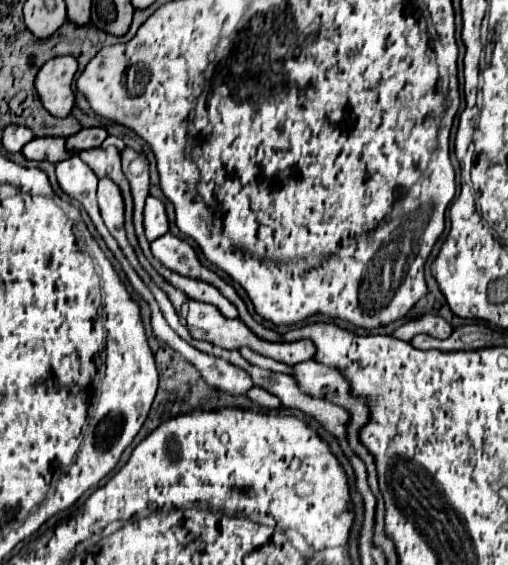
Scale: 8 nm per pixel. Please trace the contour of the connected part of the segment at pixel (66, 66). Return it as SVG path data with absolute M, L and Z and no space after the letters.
M56 56L48 60L36 74L36 90L44 108L58 118L70 114L74 106L74 92L70 90L78 62L72 56Z

